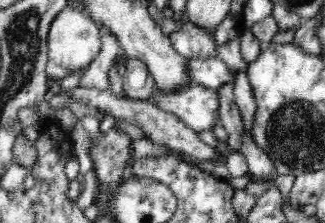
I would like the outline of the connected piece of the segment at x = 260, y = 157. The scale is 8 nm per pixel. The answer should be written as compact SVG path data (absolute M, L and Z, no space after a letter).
M245 132L240 149L247 160L248 172L254 180L275 180L278 176L269 155L253 141L252 132Z

